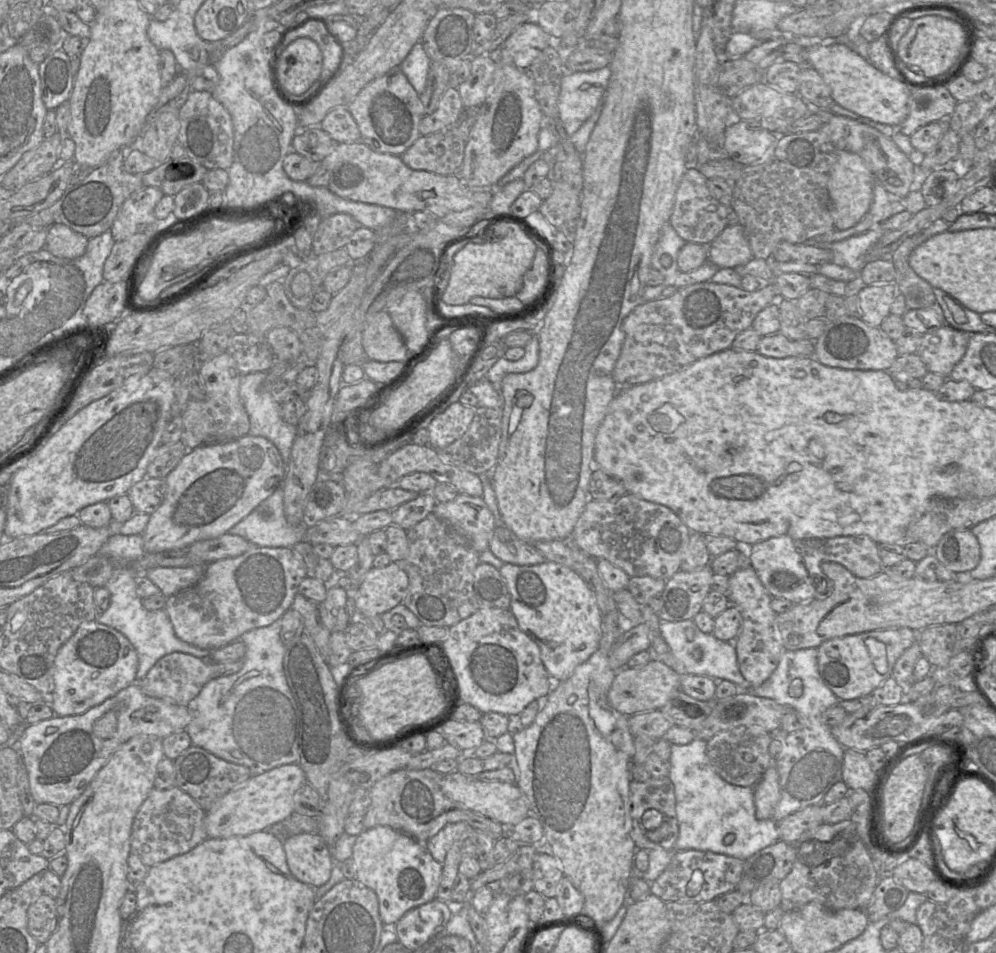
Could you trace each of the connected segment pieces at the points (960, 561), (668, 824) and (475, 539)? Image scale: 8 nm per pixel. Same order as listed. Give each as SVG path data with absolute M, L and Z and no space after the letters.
M952 530L941 537L932 553L953 573L975 569L980 562L980 545L971 530Z
M651 777L645 782L631 780L629 798L632 818L632 839L637 849L652 850L663 848L674 850L679 826L676 816L674 786L669 777Z
M458 494L452 501L444 503L437 502L433 513L445 521L455 533L466 539L470 546L478 553L481 554L489 548L490 540L496 526L494 516L482 497Z

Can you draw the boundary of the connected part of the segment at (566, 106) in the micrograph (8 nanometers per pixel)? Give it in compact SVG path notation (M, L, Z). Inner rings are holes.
M609 65L595 70L564 74L561 79L558 111L568 136L573 135L600 109L610 77Z

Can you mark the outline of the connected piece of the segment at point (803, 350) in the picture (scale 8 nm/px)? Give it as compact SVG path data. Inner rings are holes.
M777 332L762 336L758 344L757 352L761 355L774 358L813 356L814 341L808 338L790 340L780 332Z

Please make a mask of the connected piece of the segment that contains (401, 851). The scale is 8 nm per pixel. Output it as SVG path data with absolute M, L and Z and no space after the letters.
M389 826L364 829L356 837L352 849L356 880L376 894L383 924L396 924L410 909L436 898L442 864L432 857L424 844Z

